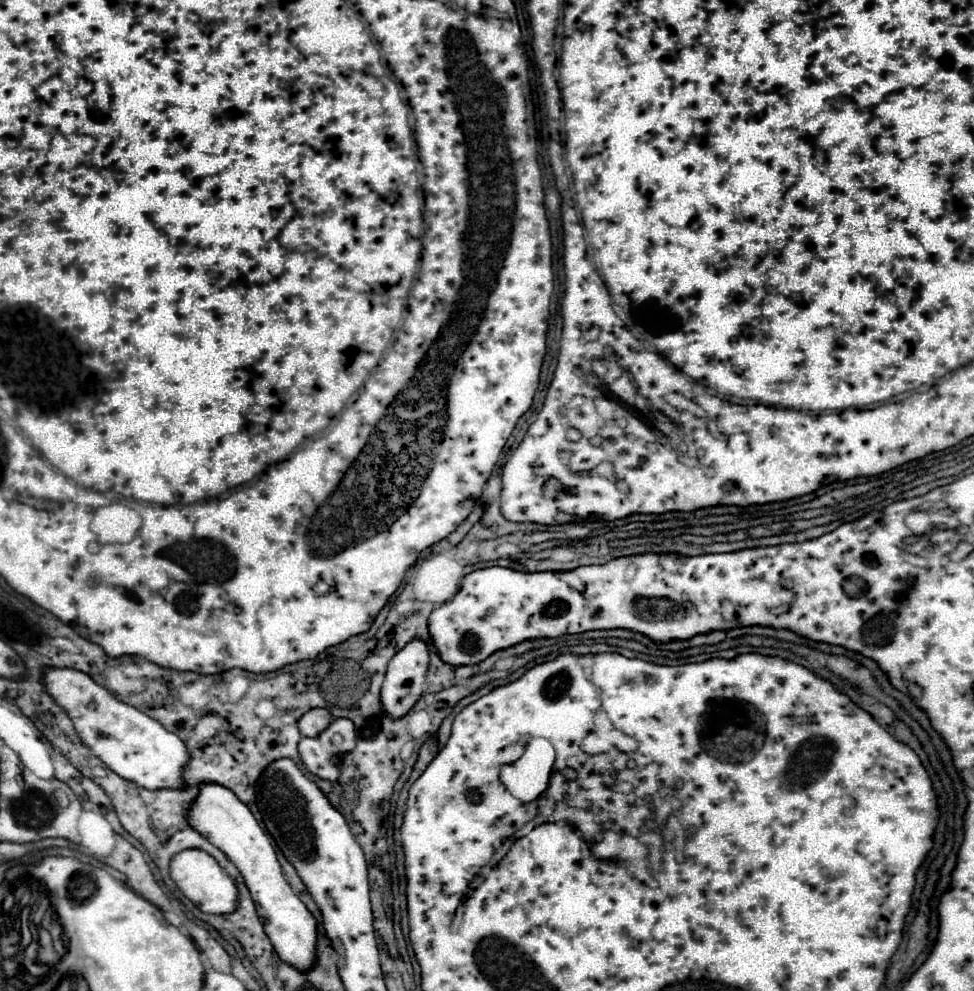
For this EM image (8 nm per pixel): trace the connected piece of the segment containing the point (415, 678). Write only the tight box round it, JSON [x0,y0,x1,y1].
[381,642,429,720]

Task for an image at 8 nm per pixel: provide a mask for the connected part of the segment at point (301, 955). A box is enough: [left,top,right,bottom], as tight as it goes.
[187,782,317,970]

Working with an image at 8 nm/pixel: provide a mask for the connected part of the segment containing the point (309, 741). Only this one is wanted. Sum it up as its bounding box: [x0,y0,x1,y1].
[299,718,355,782]

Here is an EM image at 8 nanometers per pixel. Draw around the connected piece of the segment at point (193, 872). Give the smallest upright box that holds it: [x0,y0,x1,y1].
[171,848,237,914]

